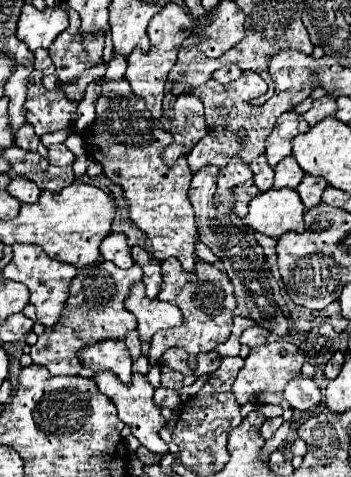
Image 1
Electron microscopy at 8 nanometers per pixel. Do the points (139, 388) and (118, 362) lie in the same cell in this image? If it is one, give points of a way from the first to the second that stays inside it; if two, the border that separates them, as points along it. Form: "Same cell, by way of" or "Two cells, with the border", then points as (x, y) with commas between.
Two cells, with the border (95, 373), (101, 370), (112, 370), (119, 377), (119, 380), (123, 382), (123, 384), (129, 385), (131, 383), (132, 372)

